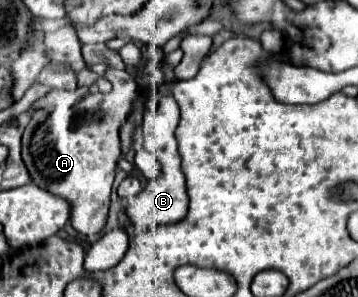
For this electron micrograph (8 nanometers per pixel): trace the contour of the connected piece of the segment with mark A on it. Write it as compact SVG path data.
M111 70L109 80L113 84L109 94L87 94L67 110L61 110L59 106L35 110L23 132L23 162L27 164L33 182L63 196L71 204L71 224L85 236L99 234L105 226L109 194L121 158L119 130L131 114L139 94L139 84L135 84L135 76L127 70Z

